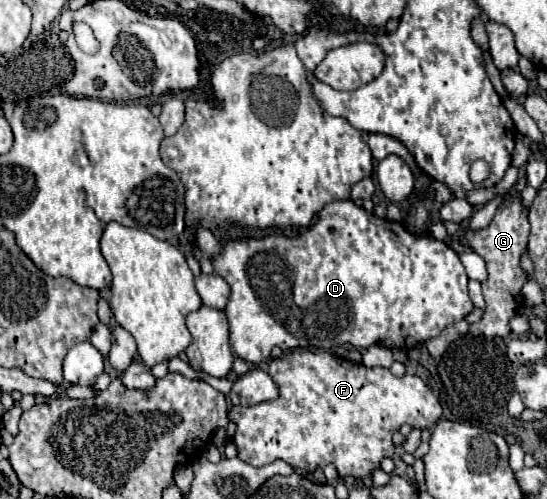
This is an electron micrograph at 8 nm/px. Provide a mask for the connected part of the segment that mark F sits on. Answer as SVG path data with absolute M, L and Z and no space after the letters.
M291 351L279 359L271 359L269 375L279 387L277 399L253 407L233 407L229 411L229 419L237 423L237 433L233 437L237 455L253 467L283 459L291 467L315 471L315 467L335 463L341 477L355 475L365 479L371 477L383 457L393 457L395 447L391 437L403 423L429 429L441 417L441 405L421 377L411 373L395 377L385 367L365 367L363 363L353 363L327 351Z

